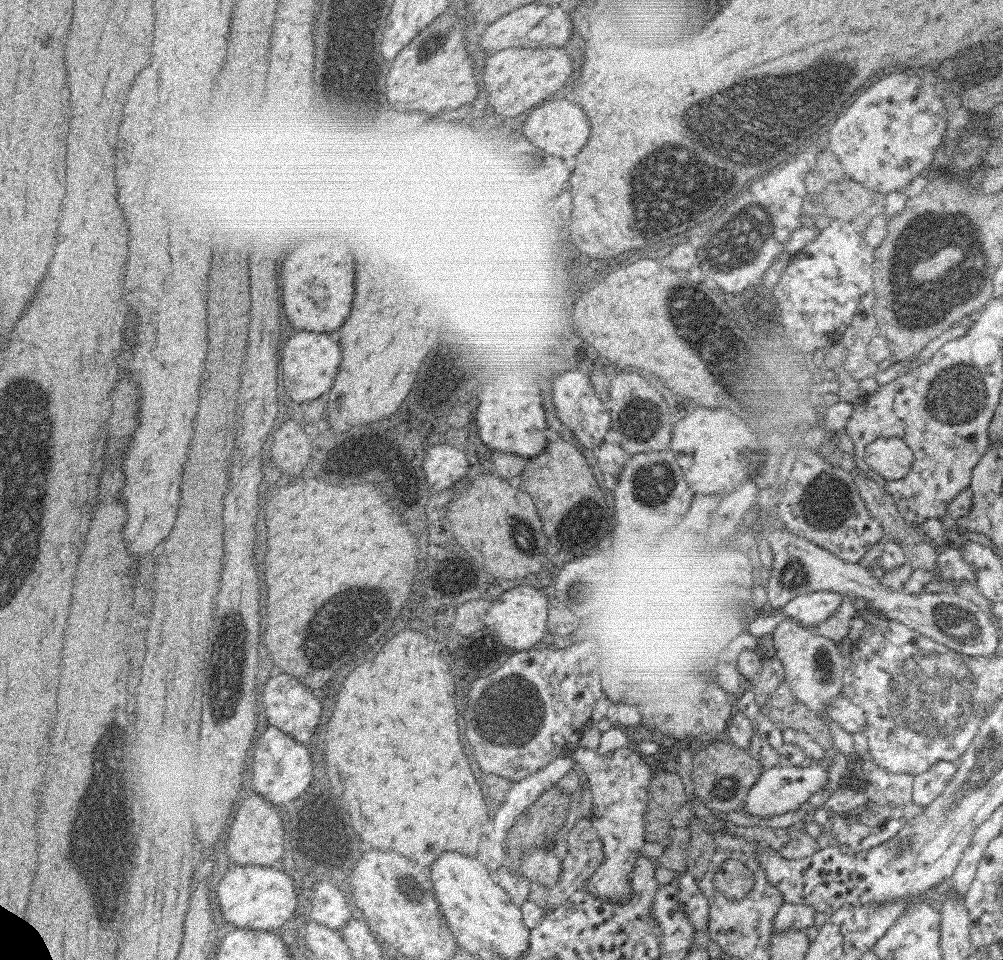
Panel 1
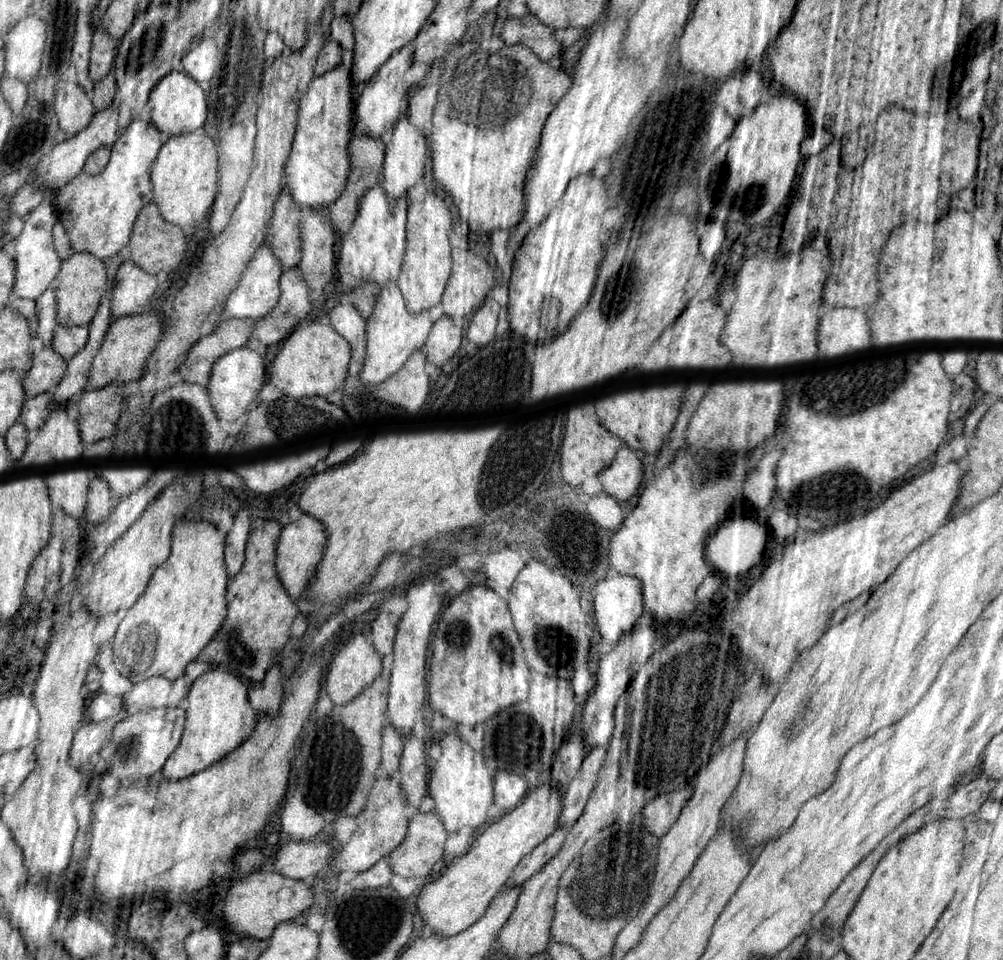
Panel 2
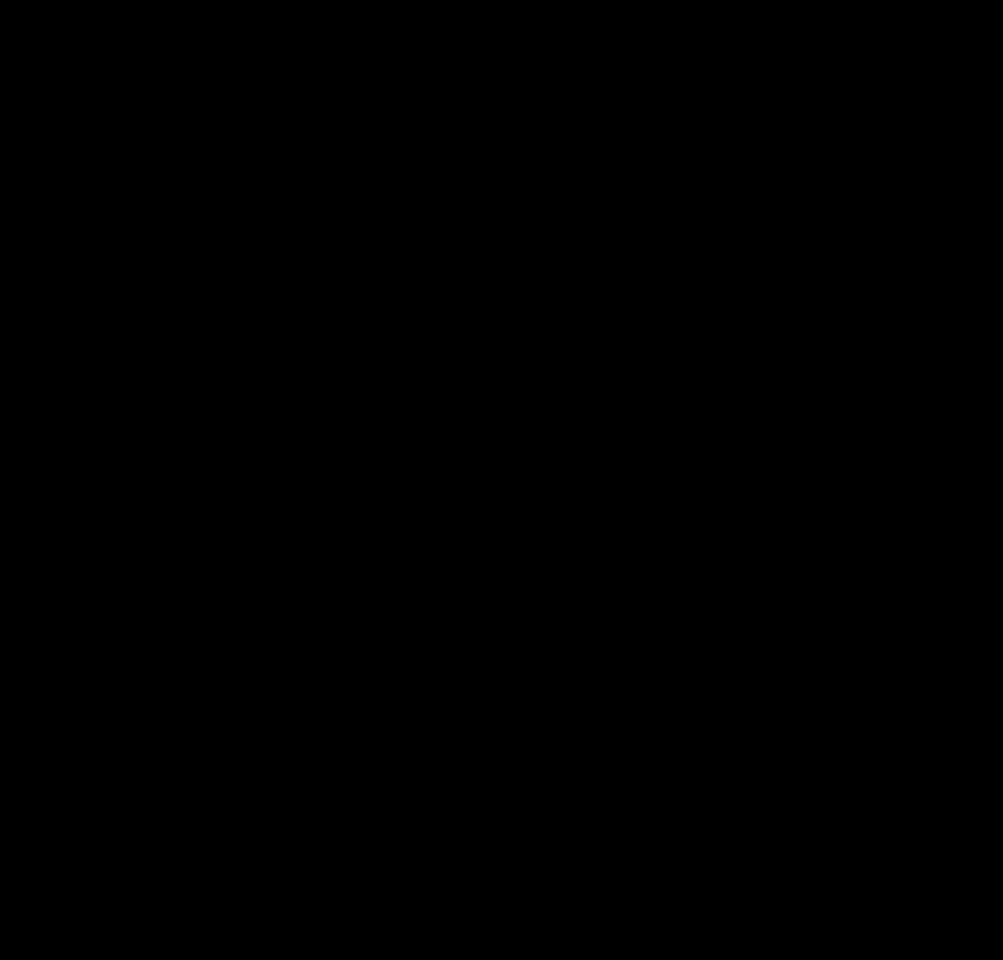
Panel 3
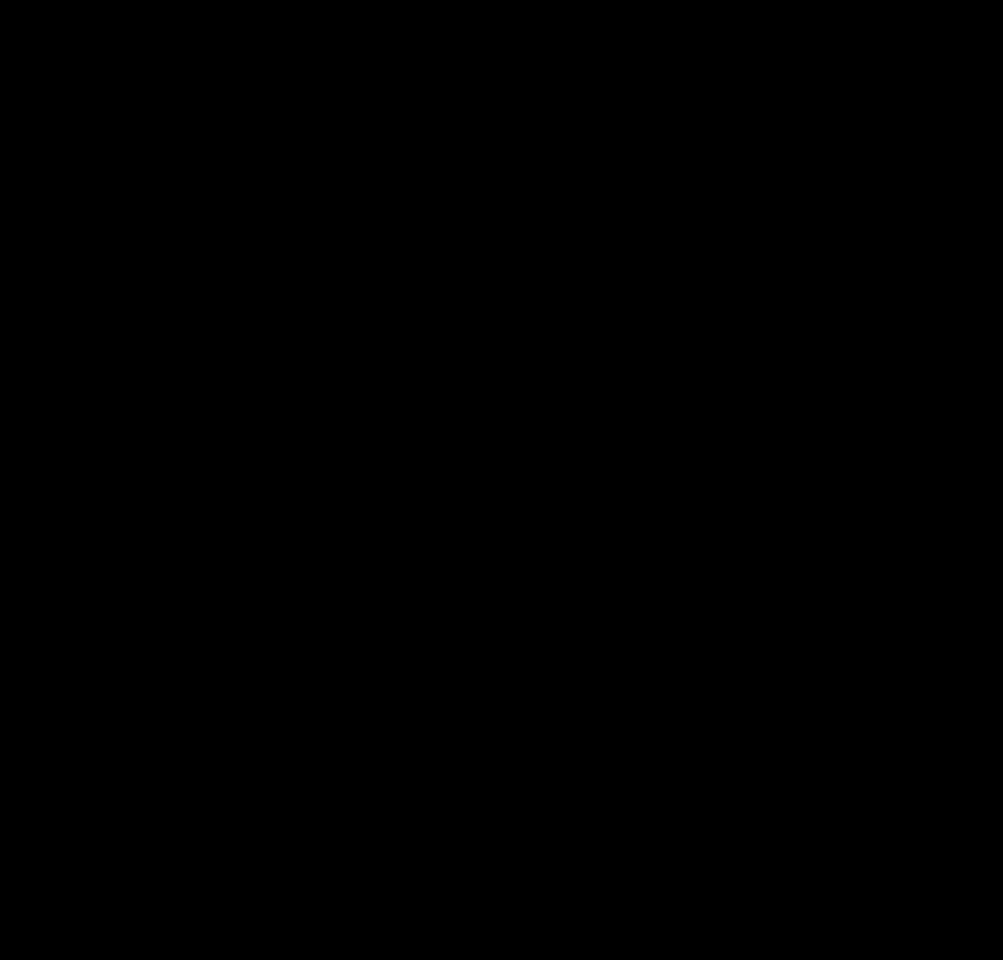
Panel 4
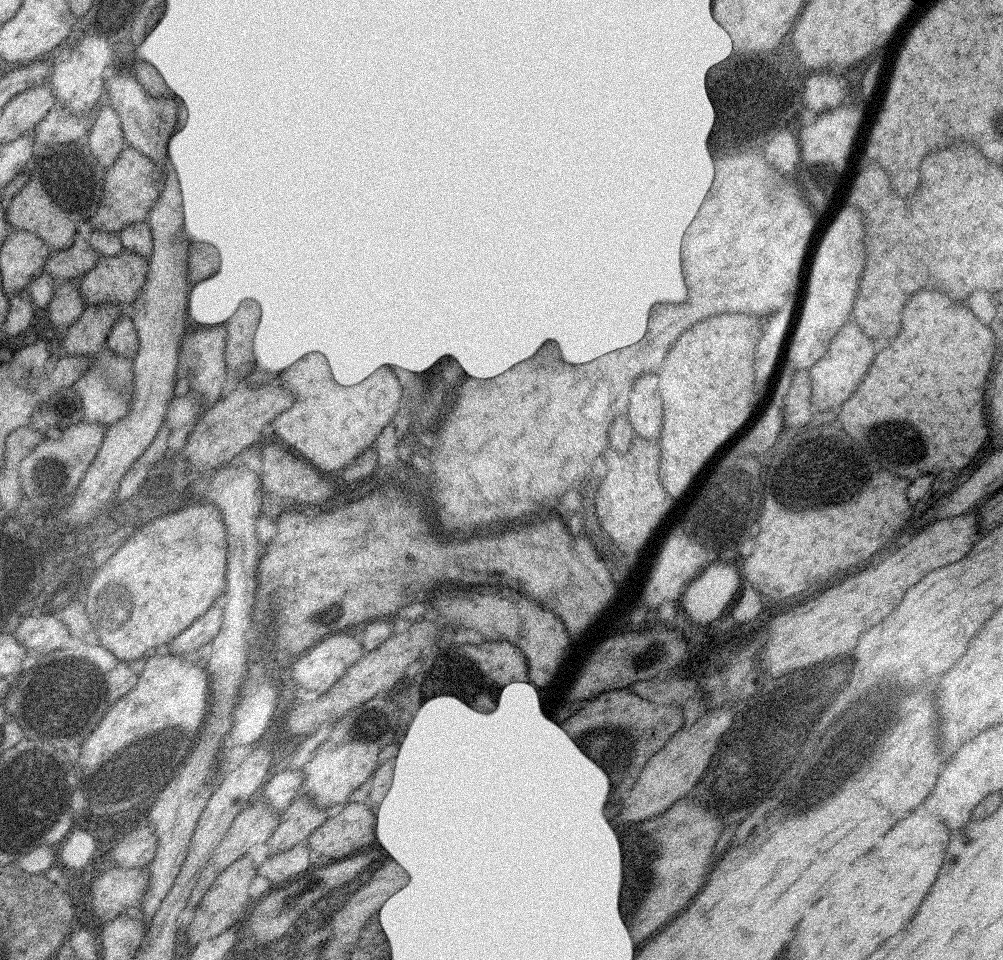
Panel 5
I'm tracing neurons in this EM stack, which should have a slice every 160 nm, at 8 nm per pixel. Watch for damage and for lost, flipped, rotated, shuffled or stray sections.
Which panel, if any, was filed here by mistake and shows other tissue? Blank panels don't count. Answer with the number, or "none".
1

